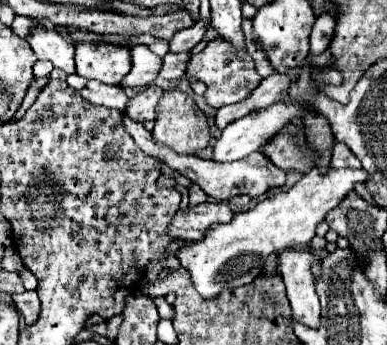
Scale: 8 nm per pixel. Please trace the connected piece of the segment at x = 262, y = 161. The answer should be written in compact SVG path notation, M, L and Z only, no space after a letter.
M123 116L123 126L125 130L131 134L131 138L135 140L135 144L139 146L139 150L143 150L145 154L149 156L155 156L155 158L161 158L165 160L173 170L181 172L185 178L189 178L193 184L201 186L203 192L207 192L207 196L215 198L215 200L229 200L237 194L249 194L251 198L257 198L261 194L265 194L269 188L275 188L275 186L283 186L285 184L285 172L279 170L267 156L263 156L263 152L255 152L255 154L249 154L247 158L243 160L237 160L237 162L229 162L229 164L221 164L221 162L211 162L211 160L203 160L199 156L185 156L185 154L175 154L173 150L169 148L161 148L153 142L153 136L151 132L145 130L145 126L141 122L135 122L131 118L125 118Z

